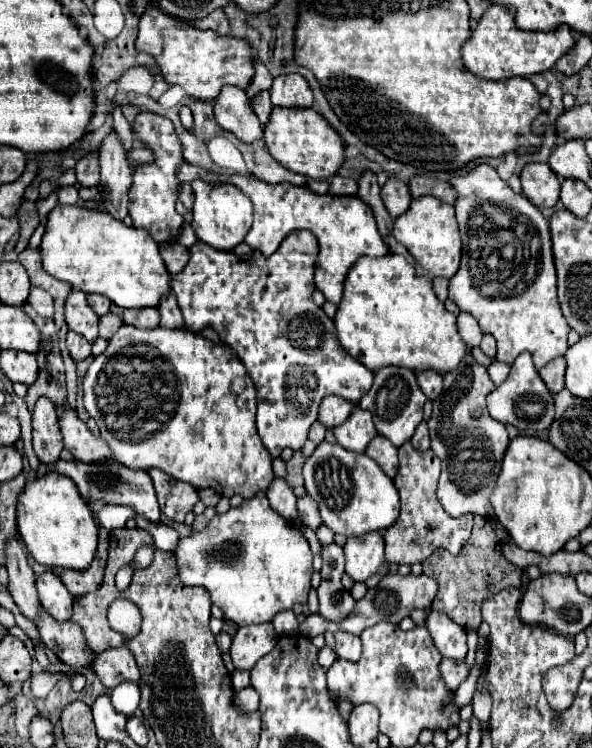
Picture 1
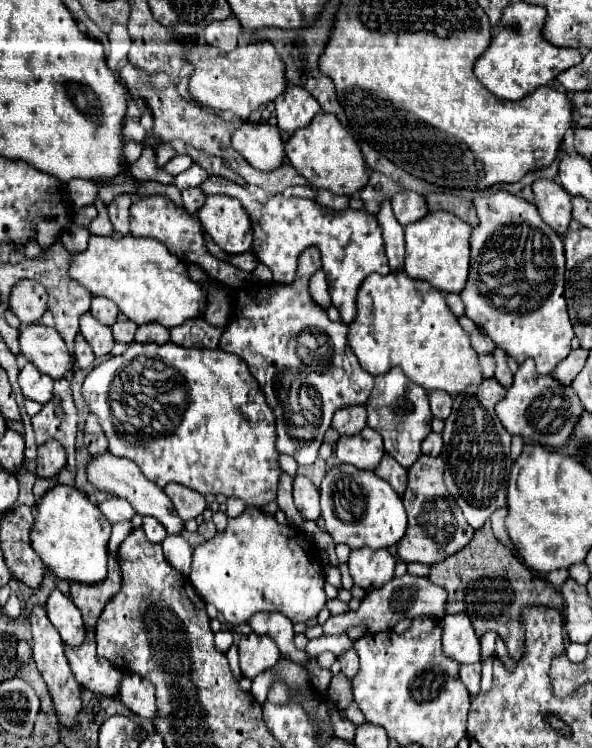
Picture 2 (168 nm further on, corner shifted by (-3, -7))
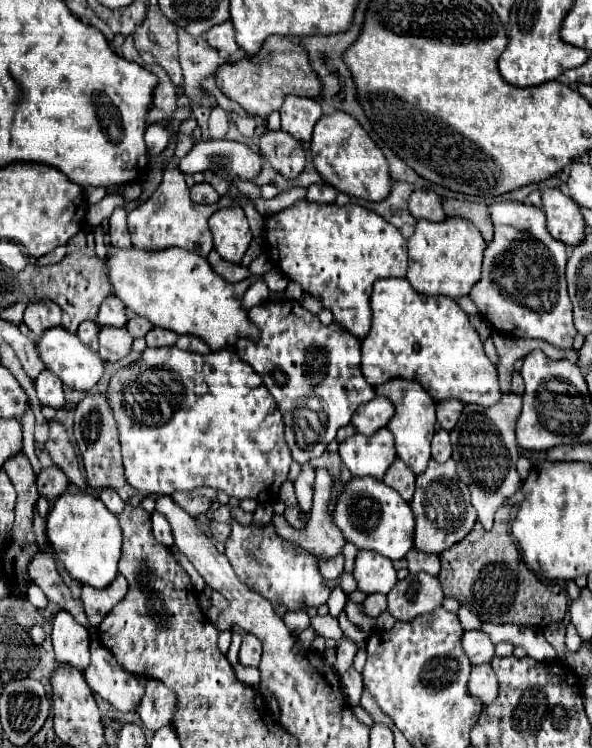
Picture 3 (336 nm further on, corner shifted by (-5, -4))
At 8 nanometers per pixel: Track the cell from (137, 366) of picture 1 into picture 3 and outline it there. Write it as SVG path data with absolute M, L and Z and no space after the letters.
M147 347L137 361L133 361L127 367L121 367L115 371L107 383L105 397L109 401L109 407L113 411L117 429L119 429L119 441L121 441L121 453L123 453L123 465L125 465L125 477L127 483L137 489L137 495L130 498L129 503L132 506L138 506L145 495L151 493L175 493L175 491L193 491L197 487L213 487L225 491L229 497L237 499L253 499L257 503L273 503L277 499L277 491L281 483L287 479L289 465L291 465L291 453L287 449L287 443L283 439L283 417L275 405L275 399L271 393L267 393L267 387L263 385L261 377L241 361L241 357L233 349L221 349L221 351L211 351L207 355L201 353L191 353L191 351L181 351L177 347L159 347L151 349Z

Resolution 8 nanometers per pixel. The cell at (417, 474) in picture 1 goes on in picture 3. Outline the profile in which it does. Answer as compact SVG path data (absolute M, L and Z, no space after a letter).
M431 459L427 469L417 475L417 489L411 501L411 509L415 513L413 543L415 549L423 553L439 555L441 551L459 543L475 527L477 521L477 513L469 499L469 489L465 483L461 483L453 459L445 463L437 463Z

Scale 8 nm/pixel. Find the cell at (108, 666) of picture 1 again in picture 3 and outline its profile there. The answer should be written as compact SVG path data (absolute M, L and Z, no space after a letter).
M157 679L145 681L145 693L137 705L137 713L143 725L157 731L171 723L171 713L175 705L175 695Z

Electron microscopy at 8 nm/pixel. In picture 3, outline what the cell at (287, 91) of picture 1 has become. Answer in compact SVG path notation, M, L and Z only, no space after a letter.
M287 95L281 107L281 129L299 141L309 141L313 127L321 115L323 113L317 99Z

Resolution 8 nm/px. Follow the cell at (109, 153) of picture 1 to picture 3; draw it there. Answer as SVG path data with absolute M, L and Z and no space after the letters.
M117 207L109 219L109 237L111 243L117 247L131 247L131 239L127 231L127 211L123 207Z

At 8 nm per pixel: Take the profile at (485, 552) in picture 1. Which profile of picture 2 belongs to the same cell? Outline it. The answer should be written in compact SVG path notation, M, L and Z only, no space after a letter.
M490 520L475 531L473 540L461 552L441 560L439 564L433 564L429 580L447 590L449 614L465 612L471 618L477 636L483 636L487 630L497 630L515 660L521 658L525 636L521 632L521 614L525 606L547 606L563 612L561 592L553 588L543 576L535 572L531 574L531 570L495 538Z

